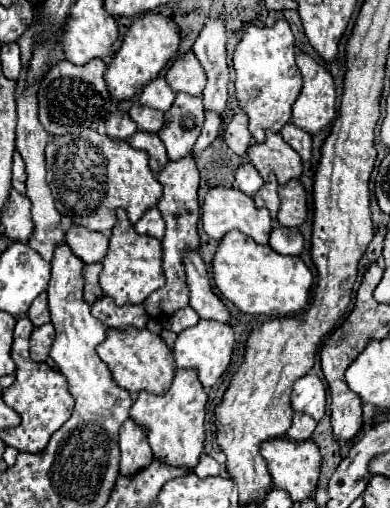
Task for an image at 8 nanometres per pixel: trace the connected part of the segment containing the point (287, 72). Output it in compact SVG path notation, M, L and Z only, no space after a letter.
M280 19L274 27L248 27L234 51L234 71L238 105L250 119L252 137L262 143L266 141L266 129L278 133L290 121L290 107L302 87L302 75L296 65L294 33L288 21Z

